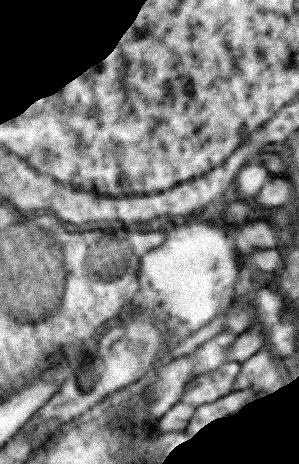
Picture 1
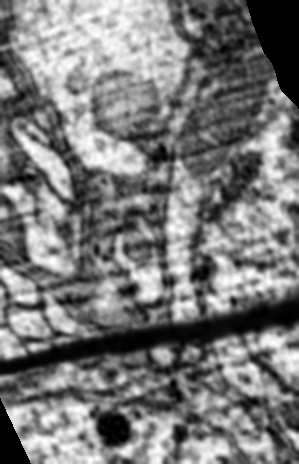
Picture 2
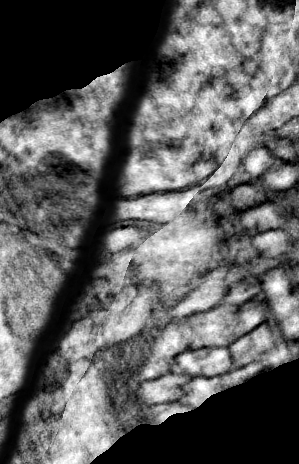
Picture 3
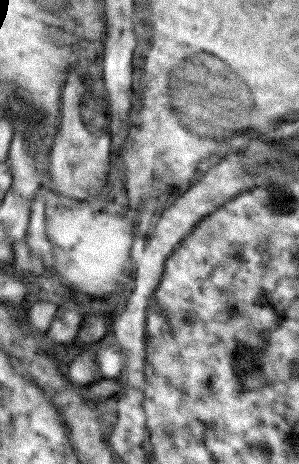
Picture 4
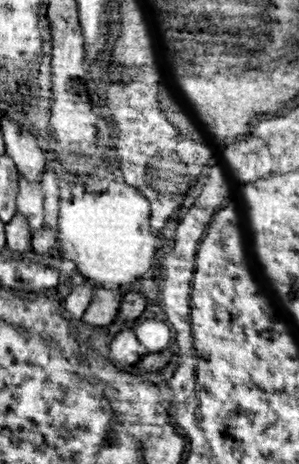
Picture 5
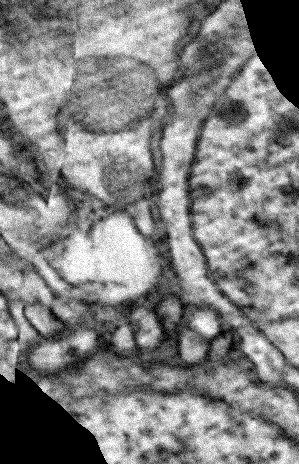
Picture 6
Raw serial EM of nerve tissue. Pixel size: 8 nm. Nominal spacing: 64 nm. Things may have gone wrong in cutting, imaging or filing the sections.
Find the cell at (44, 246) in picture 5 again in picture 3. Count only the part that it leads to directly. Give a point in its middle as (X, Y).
(240, 284)

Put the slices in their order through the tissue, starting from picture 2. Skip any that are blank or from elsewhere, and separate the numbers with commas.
2, 3, 4, 6, 1, 5

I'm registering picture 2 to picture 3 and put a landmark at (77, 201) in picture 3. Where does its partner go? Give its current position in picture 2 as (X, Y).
(219, 165)

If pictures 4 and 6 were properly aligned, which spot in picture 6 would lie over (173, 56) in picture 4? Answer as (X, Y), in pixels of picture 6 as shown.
(50, 117)

